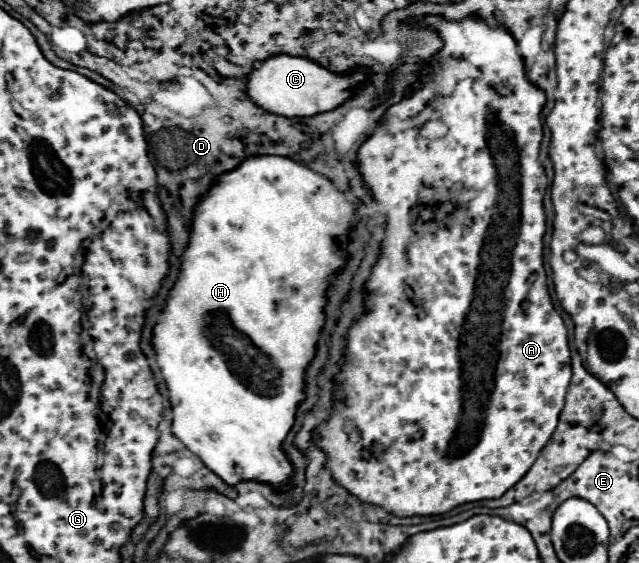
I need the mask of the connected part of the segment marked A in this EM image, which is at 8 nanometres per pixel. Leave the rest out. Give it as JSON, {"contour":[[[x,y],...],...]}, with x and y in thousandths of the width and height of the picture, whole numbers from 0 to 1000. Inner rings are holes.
{"contour":[[[642,28],[635,36],[648,50],[670,50],[679,53],[695,82],[689,92],[673,99],[667,107],[667,121],[657,131],[660,156],[642,160],[623,185],[607,192],[607,202],[617,206],[642,206],[651,210],[667,188],[673,188],[673,210],[689,213],[701,224],[701,238],[685,249],[667,249],[654,238],[654,227],[629,231],[629,234],[607,234],[588,227],[582,242],[576,242],[563,266],[557,270],[557,295],[567,313],[570,330],[579,337],[582,355],[588,359],[592,373],[604,387],[604,405],[601,405],[601,426],[595,433],[595,448],[588,458],[588,469],[579,480],[576,497],[570,501],[570,544],[573,558],[567,558],[548,583],[541,597],[541,622],[532,650],[532,664],[526,668],[526,686],[520,693],[523,721],[516,739],[498,753],[488,764],[488,778],[498,789],[498,796],[510,806],[507,831],[516,838],[516,845],[538,863],[551,881],[557,881],[563,892],[573,895],[588,895],[601,902],[607,913],[617,917],[685,917],[698,913],[707,902],[729,895],[729,892],[745,892],[757,885],[782,885],[792,870],[798,870],[836,824],[842,813],[845,799],[854,792],[861,782],[864,767],[873,757],[873,739],[883,721],[883,703],[895,671],[892,657],[892,618],[889,618],[889,597],[886,597],[886,579],[876,565],[876,558],[867,551],[867,540],[858,522],[858,504],[854,504],[854,480],[851,480],[851,462],[848,462],[848,419],[854,409],[854,384],[851,384],[851,366],[848,352],[858,334],[858,316],[851,309],[851,298],[842,284],[845,274],[845,252],[848,252],[848,213],[845,199],[854,178],[854,167],[848,156],[829,146],[823,131],[823,117],[817,99],[811,96],[811,78],[804,64],[792,50],[770,50],[757,32],[751,28],[729,28],[723,36],[698,36],[695,28]],[[707,103],[723,103],[726,110],[736,110],[742,121],[751,124],[751,135],[729,135],[710,149],[707,160],[698,156],[698,117],[704,114],[701,107]],[[673,327],[673,330],[739,330],[748,337],[748,348],[736,359],[736,401],[695,401],[682,405],[679,412],[664,412],[651,416],[645,409],[642,394],[642,373],[651,362],[651,341],[657,330]]]}

